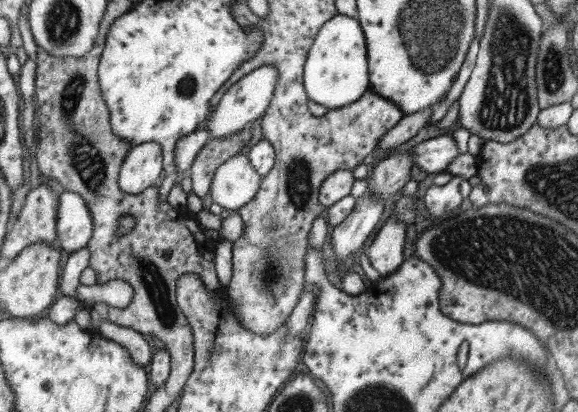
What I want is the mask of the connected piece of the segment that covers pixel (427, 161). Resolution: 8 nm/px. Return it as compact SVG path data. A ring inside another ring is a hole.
M450 133L423 141L412 149L414 149L413 162L416 163L415 166L428 174L444 172L459 155L457 141Z

